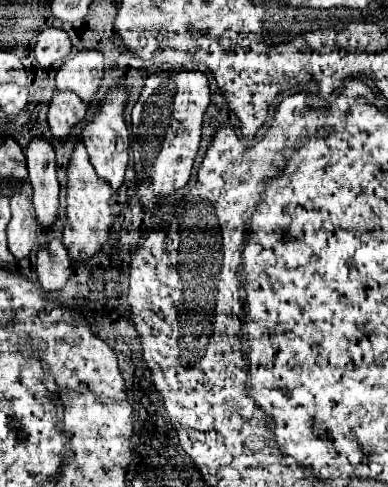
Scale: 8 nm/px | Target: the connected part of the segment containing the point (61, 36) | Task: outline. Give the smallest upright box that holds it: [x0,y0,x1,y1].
[35,29,73,71]

